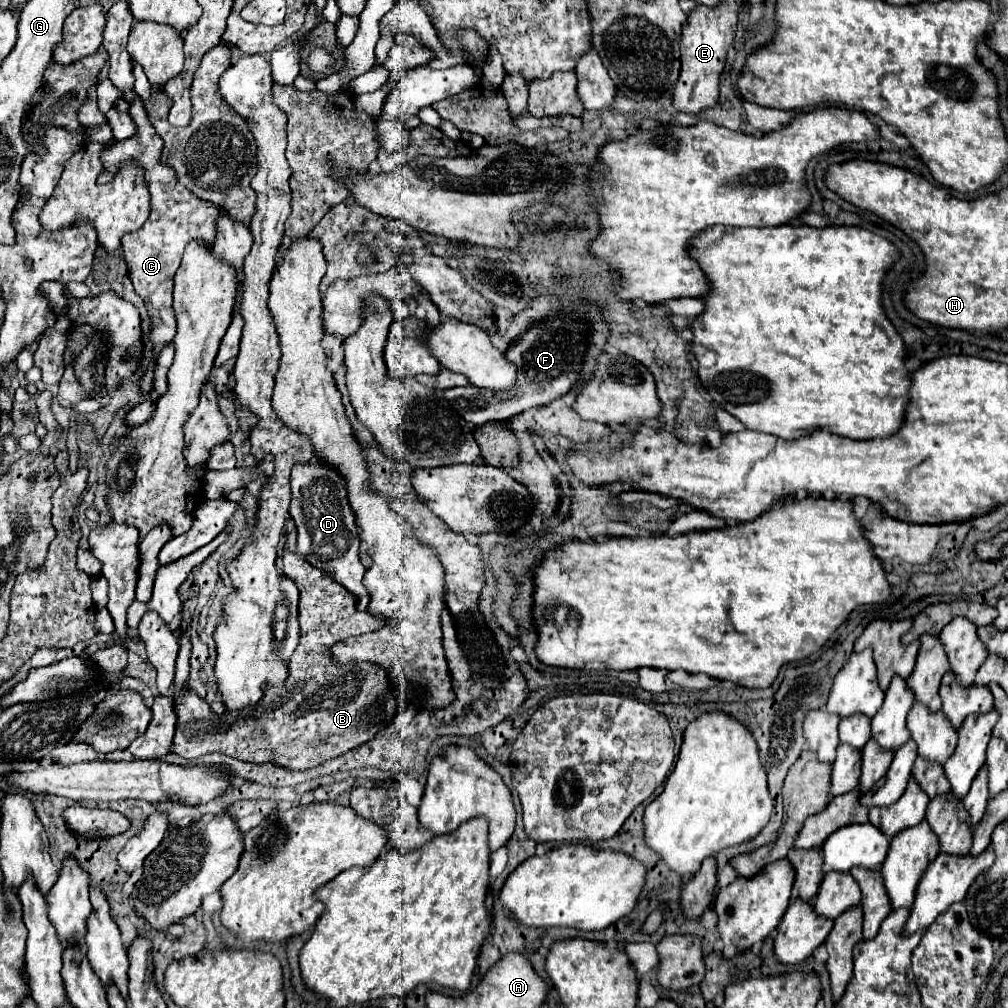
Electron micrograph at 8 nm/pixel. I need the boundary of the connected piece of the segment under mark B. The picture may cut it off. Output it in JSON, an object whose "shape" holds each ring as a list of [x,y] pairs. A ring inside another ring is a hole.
{"shape":[[[285,553],[283,555],[283,573],[297,583],[297,589],[301,593],[299,599],[299,627],[301,627],[301,639],[287,663],[287,679],[277,687],[265,687],[263,699],[255,707],[245,707],[243,711],[225,711],[225,713],[213,713],[211,705],[201,699],[197,693],[189,691],[187,679],[189,679],[189,659],[191,659],[191,641],[189,635],[179,629],[179,641],[181,649],[177,655],[177,669],[175,669],[175,711],[177,711],[177,731],[171,745],[171,751],[185,759],[197,759],[207,753],[225,753],[229,757],[249,761],[249,763],[273,763],[281,765],[285,769],[309,769],[315,767],[331,757],[339,757],[367,741],[371,741],[379,731],[389,727],[393,719],[399,715],[399,699],[395,697],[395,691],[389,683],[389,675],[383,667],[375,663],[343,663],[335,665],[331,657],[331,647],[339,641],[345,641],[353,635],[365,635],[371,631],[379,631],[383,627],[383,619],[357,609],[357,597],[351,595],[345,587],[335,583],[331,575],[325,571],[319,571],[317,567],[311,567],[301,555],[297,553]]]}

